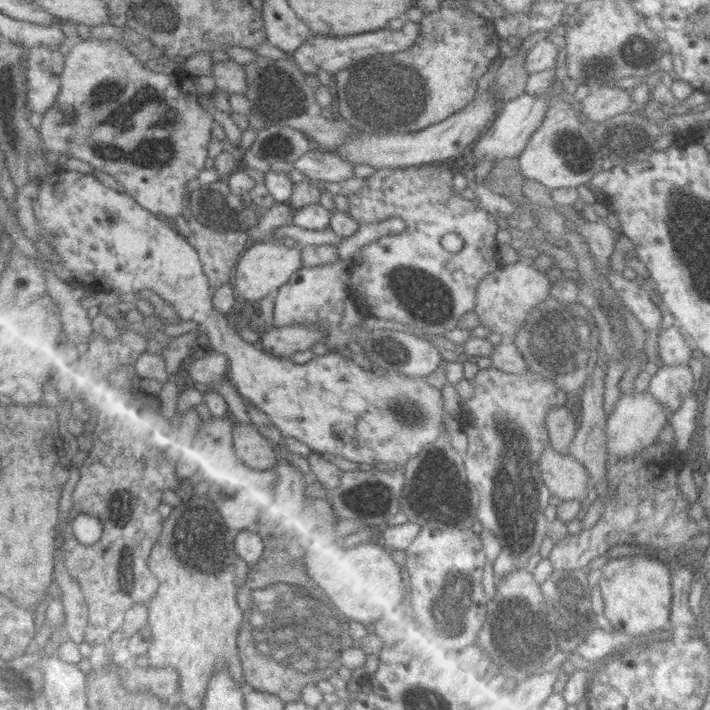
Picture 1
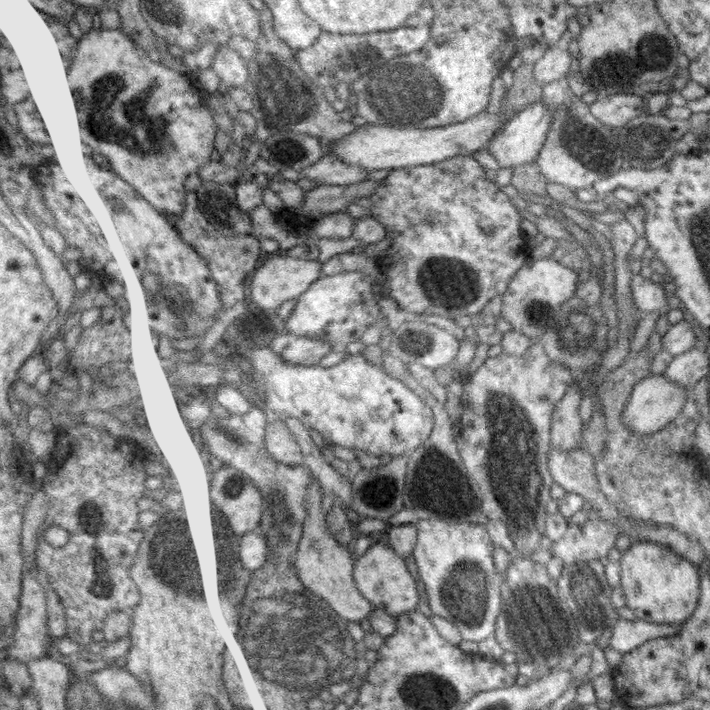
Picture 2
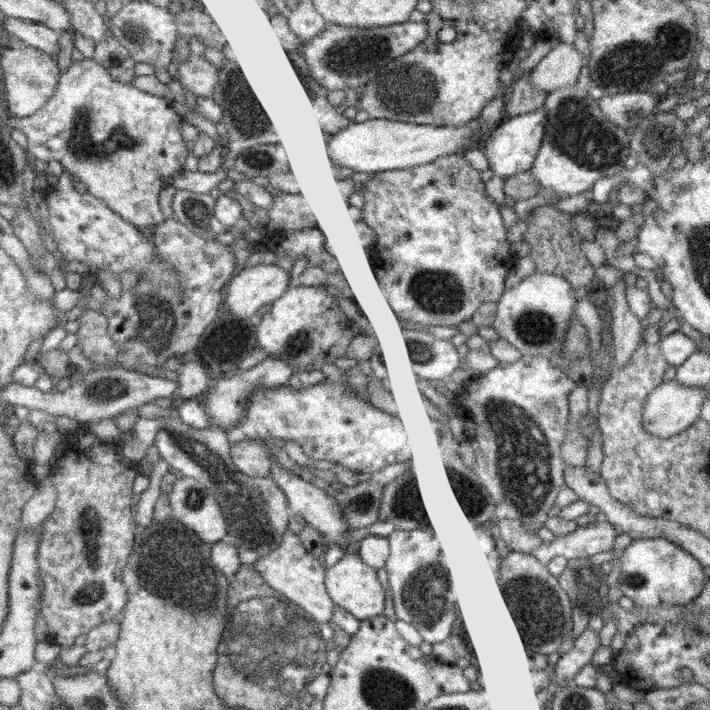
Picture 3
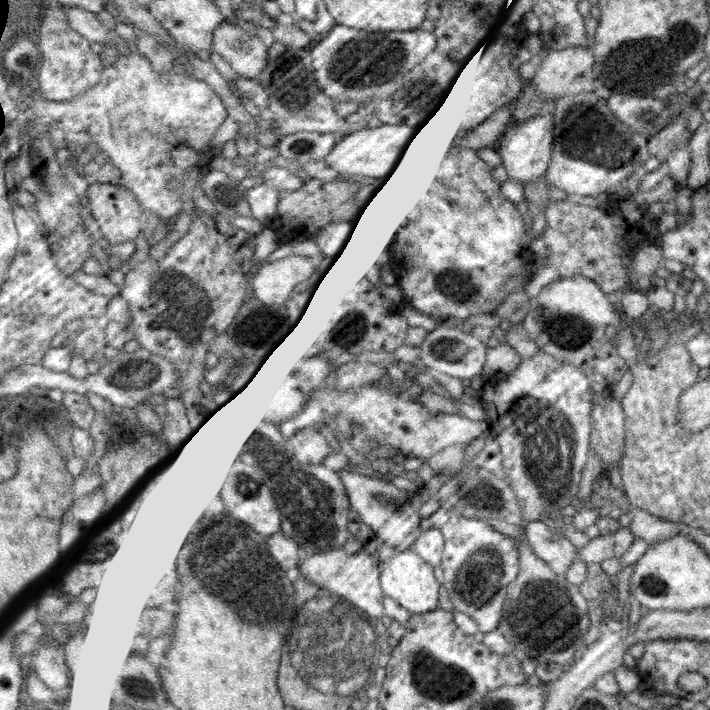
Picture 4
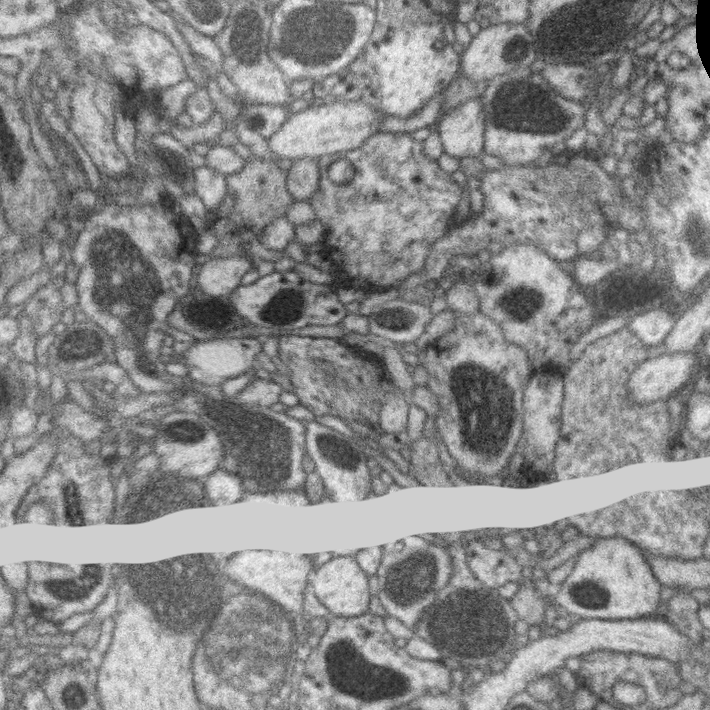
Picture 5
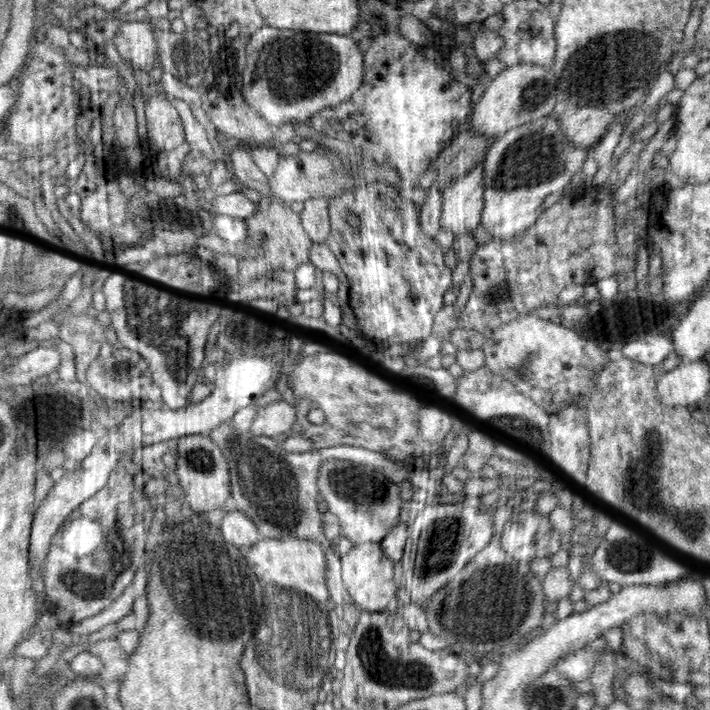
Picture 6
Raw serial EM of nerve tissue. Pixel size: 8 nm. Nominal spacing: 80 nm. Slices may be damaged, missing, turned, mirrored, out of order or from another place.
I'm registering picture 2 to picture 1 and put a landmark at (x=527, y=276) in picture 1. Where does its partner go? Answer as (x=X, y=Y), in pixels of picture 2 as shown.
(x=554, y=268)

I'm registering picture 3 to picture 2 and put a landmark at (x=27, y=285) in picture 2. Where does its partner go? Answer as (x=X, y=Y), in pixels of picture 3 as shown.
(x=14, y=301)

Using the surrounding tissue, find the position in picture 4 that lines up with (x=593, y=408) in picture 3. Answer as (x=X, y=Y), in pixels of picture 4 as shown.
(x=618, y=408)

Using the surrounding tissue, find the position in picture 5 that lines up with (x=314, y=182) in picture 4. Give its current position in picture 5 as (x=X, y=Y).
(x=265, y=167)

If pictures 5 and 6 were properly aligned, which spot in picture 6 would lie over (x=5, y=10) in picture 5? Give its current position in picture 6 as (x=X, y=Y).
(x=26, y=114)

